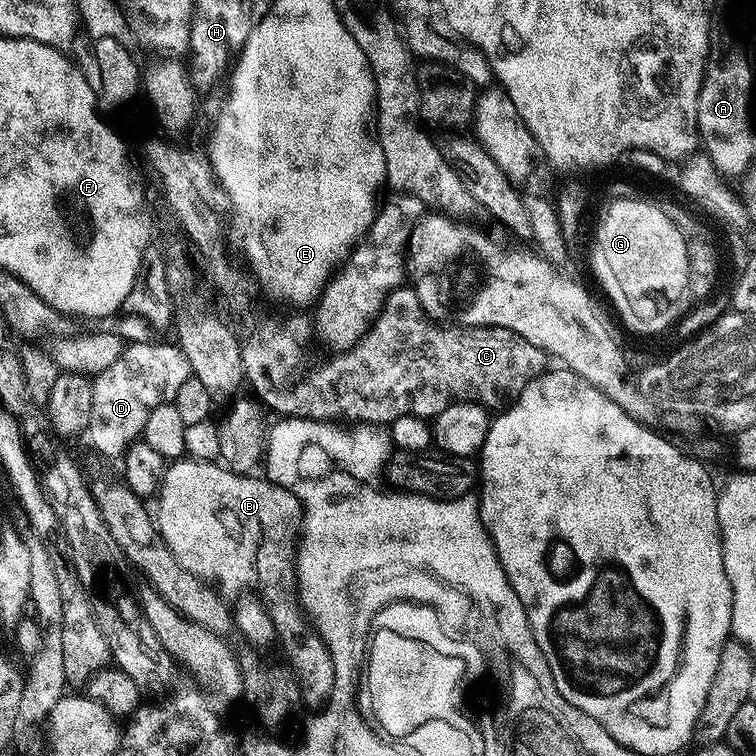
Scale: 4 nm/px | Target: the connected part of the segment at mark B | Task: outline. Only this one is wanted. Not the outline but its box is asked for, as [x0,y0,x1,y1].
[154,458,334,706]

